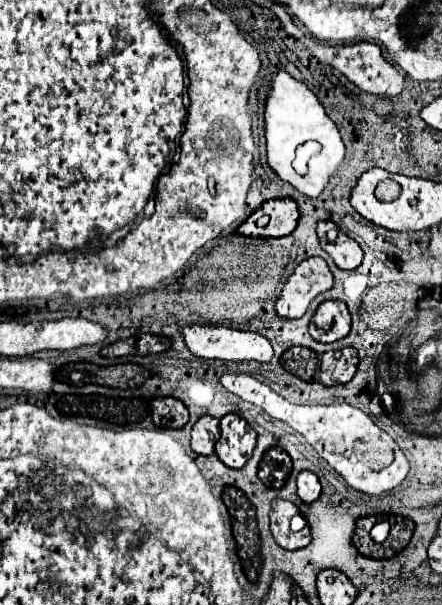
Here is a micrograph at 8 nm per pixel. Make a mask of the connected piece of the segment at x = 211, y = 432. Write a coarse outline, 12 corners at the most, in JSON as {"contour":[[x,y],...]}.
{"contour":[[202,416],[192,428],[192,450],[212,454],[220,438],[218,420]]}

